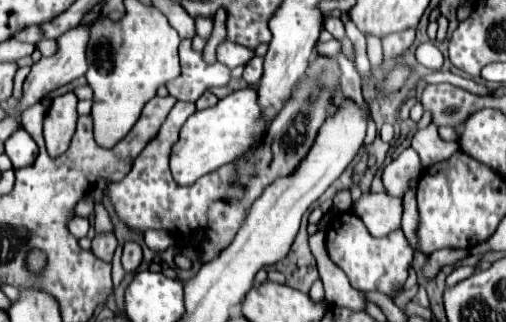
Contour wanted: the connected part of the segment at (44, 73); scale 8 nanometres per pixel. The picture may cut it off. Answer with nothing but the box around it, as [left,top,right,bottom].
[19,20,93,112]

